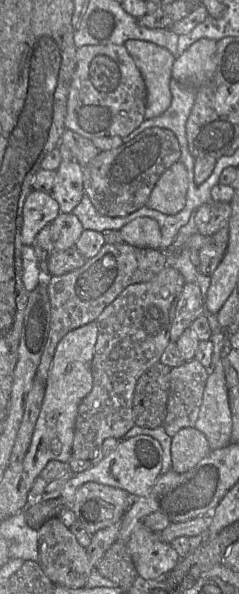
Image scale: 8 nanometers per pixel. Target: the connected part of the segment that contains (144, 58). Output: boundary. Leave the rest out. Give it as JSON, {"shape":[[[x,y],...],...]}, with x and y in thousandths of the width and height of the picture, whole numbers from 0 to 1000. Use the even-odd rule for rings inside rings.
{"shape":[[[540,66],[523,79],[603,133],[615,160],[607,199],[678,194],[715,177],[711,136],[736,94],[628,69]]]}

